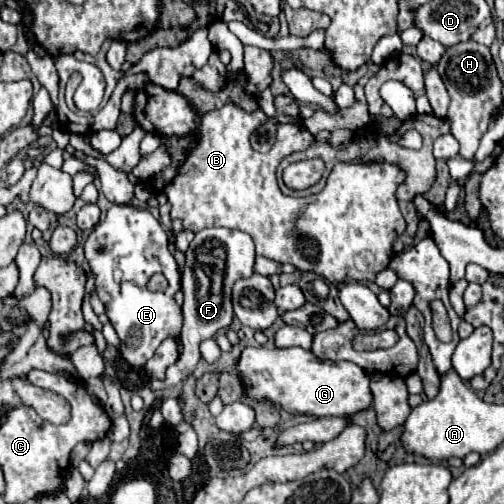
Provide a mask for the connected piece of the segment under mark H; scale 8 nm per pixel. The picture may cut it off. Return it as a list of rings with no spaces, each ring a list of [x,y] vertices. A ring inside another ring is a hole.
[[[475,40],[459,42],[445,50],[439,64],[439,76],[443,84],[447,86],[447,92],[451,96],[451,106],[447,118],[451,120],[451,134],[461,144],[459,154],[463,158],[473,158],[481,136],[487,132],[487,126],[491,122],[491,112],[501,108],[503,96],[501,96],[501,80],[497,76],[491,52],[487,46],[477,44]]]

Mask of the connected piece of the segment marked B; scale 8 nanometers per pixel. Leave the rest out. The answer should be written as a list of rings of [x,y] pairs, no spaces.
[[[147,82],[141,90],[135,94],[135,120],[141,128],[145,128],[149,134],[157,136],[175,136],[175,138],[191,138],[197,132],[197,140],[193,146],[187,148],[187,156],[183,164],[177,170],[177,176],[169,184],[169,204],[171,204],[171,218],[181,220],[185,230],[199,232],[203,228],[211,226],[223,226],[223,228],[239,228],[247,232],[255,245],[255,252],[259,256],[271,258],[281,264],[291,264],[297,270],[303,272],[315,272],[327,278],[329,282],[341,284],[345,280],[375,280],[377,272],[387,268],[391,254],[393,254],[393,242],[397,236],[405,232],[405,220],[397,206],[395,190],[405,180],[405,172],[399,168],[399,164],[345,164],[337,162],[325,180],[325,188],[319,194],[311,194],[307,198],[303,196],[283,196],[275,170],[279,162],[301,150],[307,150],[315,144],[315,138],[309,134],[307,128],[299,124],[279,124],[277,128],[277,140],[273,148],[265,154],[255,152],[251,148],[251,134],[257,130],[258,123],[268,121],[268,116],[262,111],[245,112],[241,106],[225,104],[219,110],[211,110],[205,114],[197,114],[195,108],[187,102],[185,96],[165,90],[163,86],[157,86],[153,82]]]

